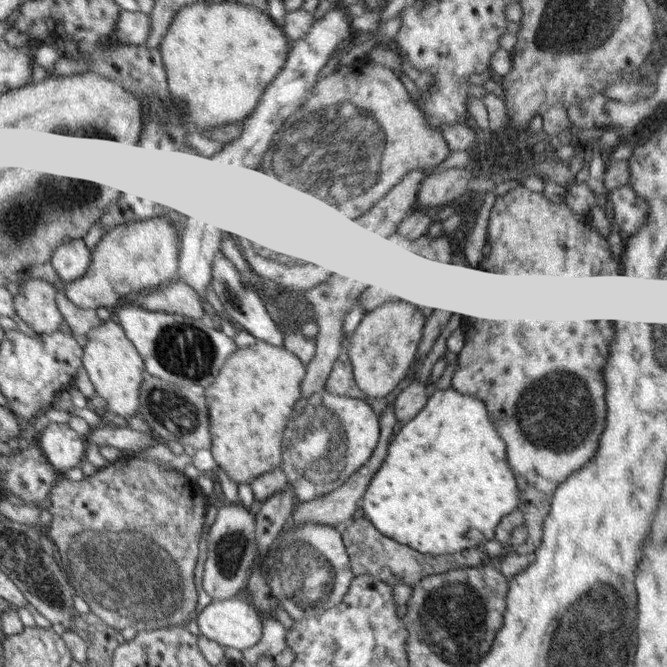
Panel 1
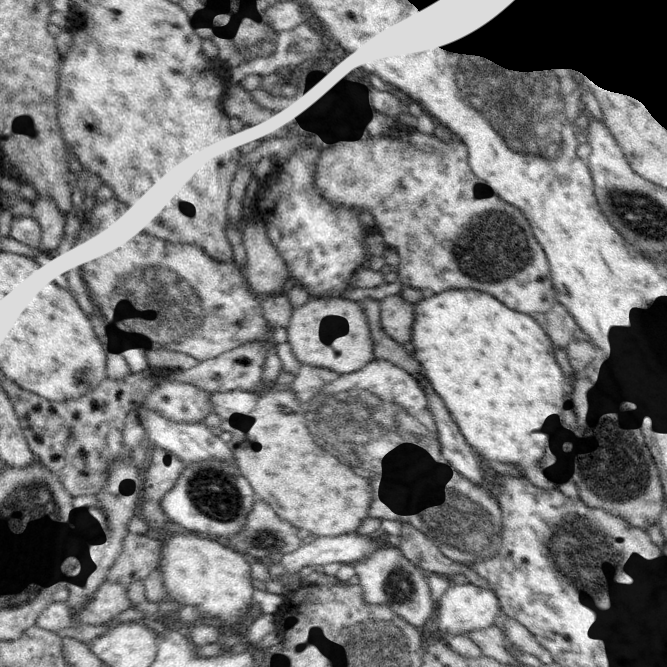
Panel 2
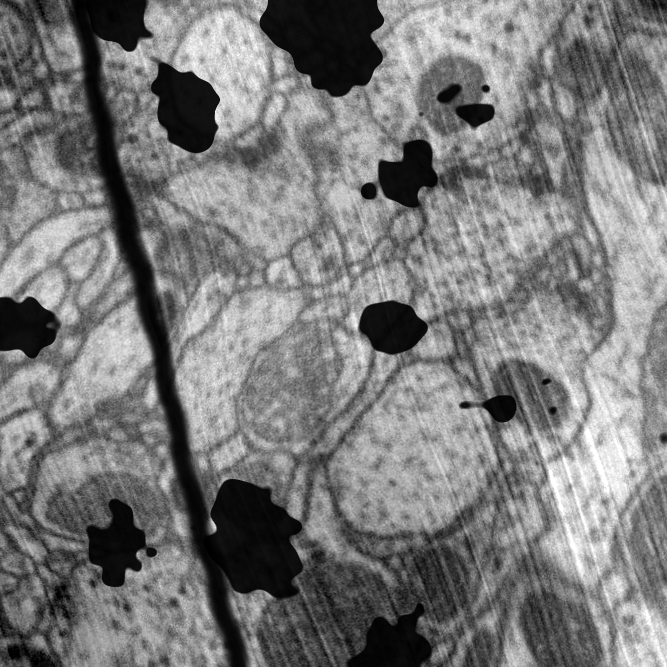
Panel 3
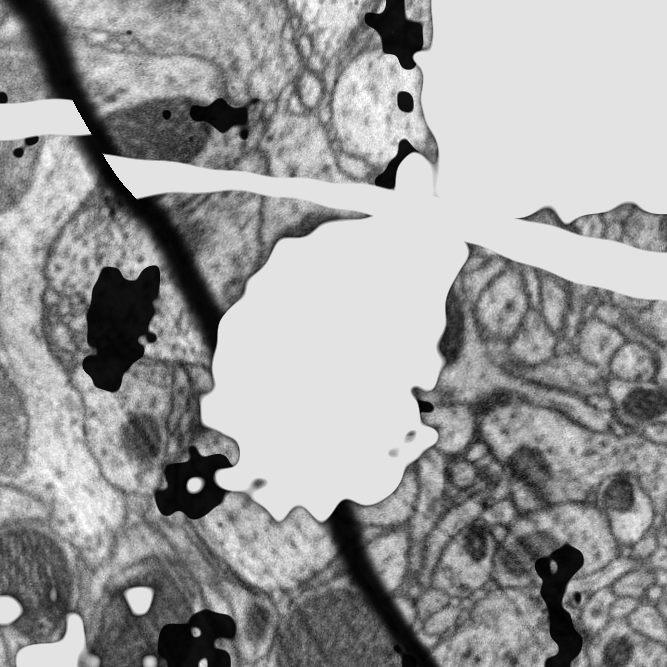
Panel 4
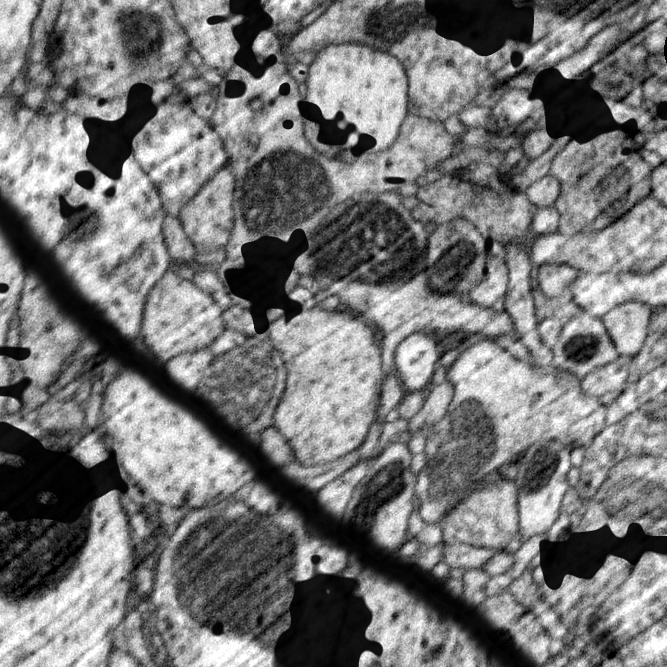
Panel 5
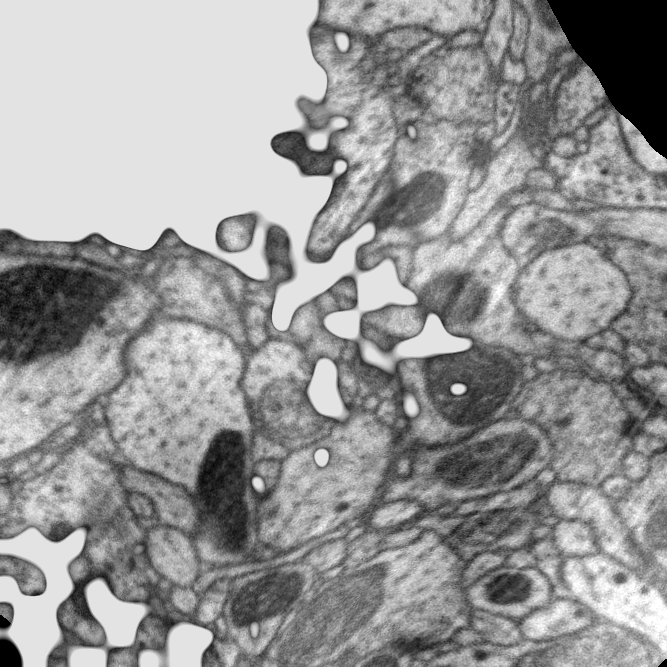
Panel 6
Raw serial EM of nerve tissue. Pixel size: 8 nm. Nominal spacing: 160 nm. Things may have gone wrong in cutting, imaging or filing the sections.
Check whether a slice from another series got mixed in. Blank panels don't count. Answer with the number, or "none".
none

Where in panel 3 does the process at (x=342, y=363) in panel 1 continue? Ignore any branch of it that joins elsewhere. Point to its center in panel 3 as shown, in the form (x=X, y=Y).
(x=334, y=308)

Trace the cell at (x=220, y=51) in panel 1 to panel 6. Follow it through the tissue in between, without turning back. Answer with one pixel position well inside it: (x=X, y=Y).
(x=575, y=291)

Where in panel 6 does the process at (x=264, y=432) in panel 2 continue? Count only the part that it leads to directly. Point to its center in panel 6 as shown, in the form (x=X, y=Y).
(x=325, y=488)

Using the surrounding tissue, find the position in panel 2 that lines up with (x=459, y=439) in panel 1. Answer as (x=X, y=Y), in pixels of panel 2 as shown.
(x=465, y=313)

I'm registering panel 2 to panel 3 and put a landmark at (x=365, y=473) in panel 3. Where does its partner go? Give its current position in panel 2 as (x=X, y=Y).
(x=490, y=433)

